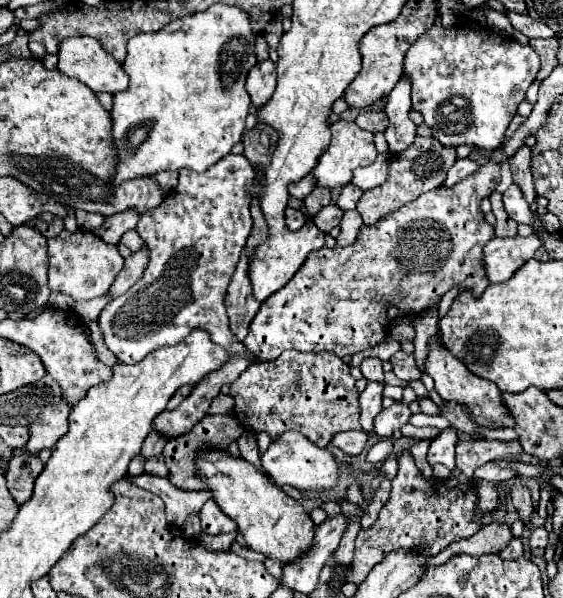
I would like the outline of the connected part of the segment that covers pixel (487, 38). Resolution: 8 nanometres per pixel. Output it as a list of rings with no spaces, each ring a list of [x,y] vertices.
[[[435,20],[433,28],[409,48],[403,72],[409,74],[413,84],[413,110],[423,114],[425,124],[433,130],[433,138],[445,146],[469,144],[479,150],[493,152],[503,142],[505,130],[513,120],[517,106],[525,100],[525,92],[535,80],[537,70],[539,56],[529,44],[519,44],[513,38],[501,36],[501,32],[493,28],[471,30],[467,26],[455,26],[445,30],[441,20]]]

